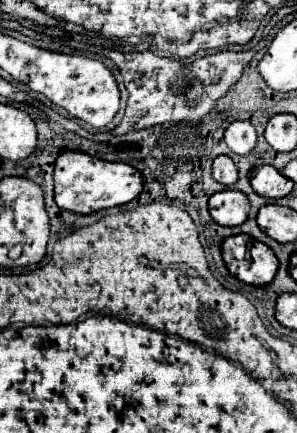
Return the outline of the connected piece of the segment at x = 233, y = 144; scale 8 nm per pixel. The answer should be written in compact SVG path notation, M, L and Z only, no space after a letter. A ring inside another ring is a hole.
M233 121L225 131L227 147L237 155L247 155L257 145L255 127L249 121Z

